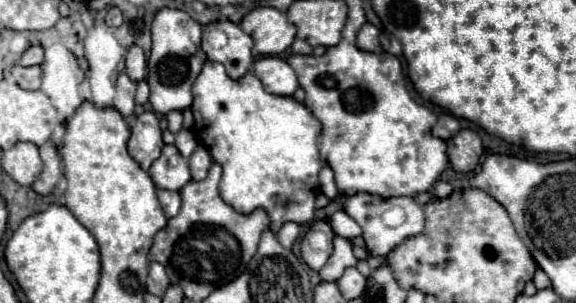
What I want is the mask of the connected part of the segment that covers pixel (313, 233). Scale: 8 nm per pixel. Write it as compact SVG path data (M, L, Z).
M316 221L308 233L302 237L300 241L300 251L302 251L302 259L306 261L306 265L314 271L320 271L326 261L330 259L330 253L334 251L334 231L330 227L328 221Z

